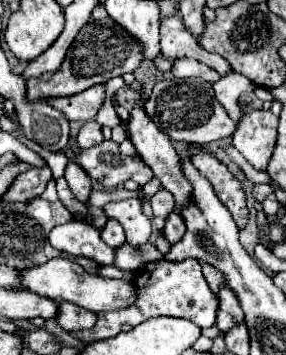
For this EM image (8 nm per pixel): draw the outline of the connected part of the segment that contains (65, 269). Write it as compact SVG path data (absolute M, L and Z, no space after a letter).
M52 258L50 262L46 262L42 266L36 266L30 270L20 270L20 276L22 276L24 288L28 288L30 292L52 298L56 302L68 300L68 302L82 306L96 314L118 310L118 308L128 308L130 304L134 304L134 284L128 284L124 280L108 280L102 276L88 274L86 270L80 268L80 264L76 264L68 258Z

